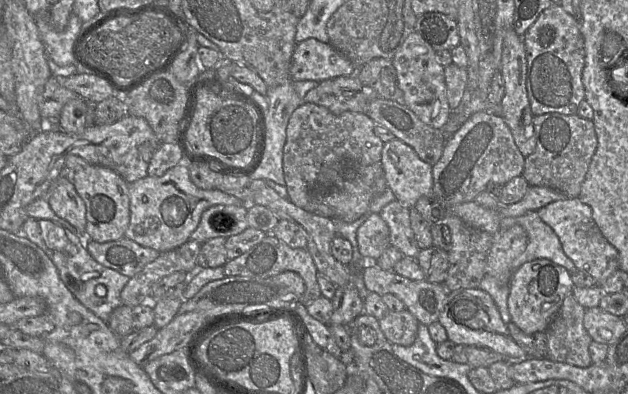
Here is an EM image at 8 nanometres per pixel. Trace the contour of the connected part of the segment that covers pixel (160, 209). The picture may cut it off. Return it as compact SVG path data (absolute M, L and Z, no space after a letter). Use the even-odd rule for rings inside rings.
M183 161L161 177L146 176L130 183L128 190L130 221L124 237L159 253L175 249L190 240L206 209L215 205L243 205L236 197L218 189L203 190L197 187L191 181Z

